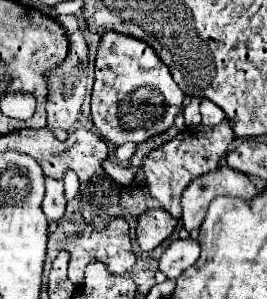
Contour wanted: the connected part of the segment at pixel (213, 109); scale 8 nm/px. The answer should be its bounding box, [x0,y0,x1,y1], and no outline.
[201,100,225,126]

